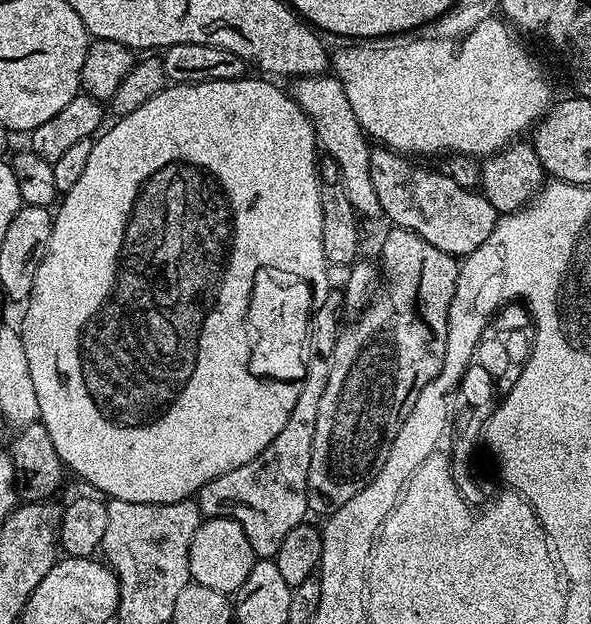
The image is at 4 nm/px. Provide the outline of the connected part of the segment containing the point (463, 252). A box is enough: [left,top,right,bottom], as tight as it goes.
[370,146,498,258]

